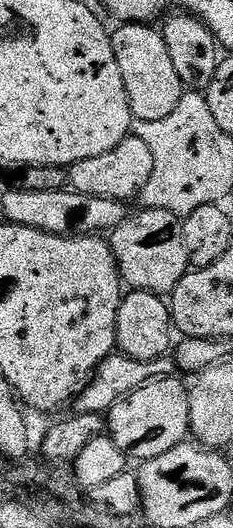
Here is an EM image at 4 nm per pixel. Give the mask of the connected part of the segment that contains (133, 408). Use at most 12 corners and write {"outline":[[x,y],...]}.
{"outline":[[149,380],[116,402],[108,435],[131,461],[191,435],[190,388]]}

